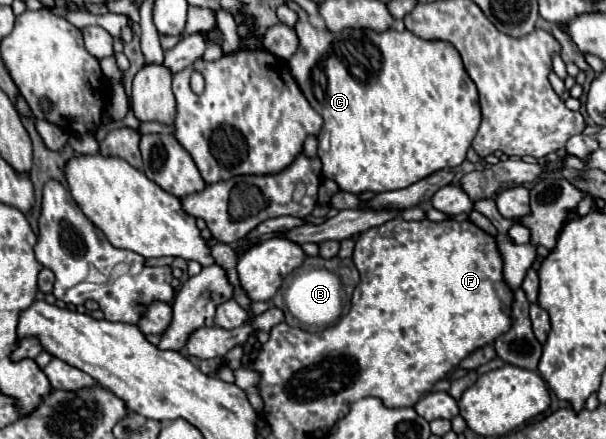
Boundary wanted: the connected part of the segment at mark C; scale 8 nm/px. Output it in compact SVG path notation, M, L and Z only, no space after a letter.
M299 20L295 26L295 32L299 36L299 50L289 58L289 70L293 74L293 78L297 80L301 92L305 94L305 98L309 100L309 104L313 106L313 110L323 116L325 124L317 136L318 151L317 156L323 162L323 176L331 178L339 184L341 190L351 192L351 194L359 194L359 192L385 192L385 190L401 190L407 188L423 178L427 178L429 174L443 170L443 168L455 168L465 160L467 148L471 146L473 136L477 134L477 128L481 124L481 110L479 110L479 98L477 98L477 88L475 82L469 78L469 74L465 72L463 60L459 56L459 52L455 50L455 46L451 46L451 42L443 42L443 40L423 40L415 34L411 34L409 30L397 32L395 28L389 28L385 32L375 32L375 30L343 30L343 32L329 32L329 30L317 30L313 28L307 20Z

